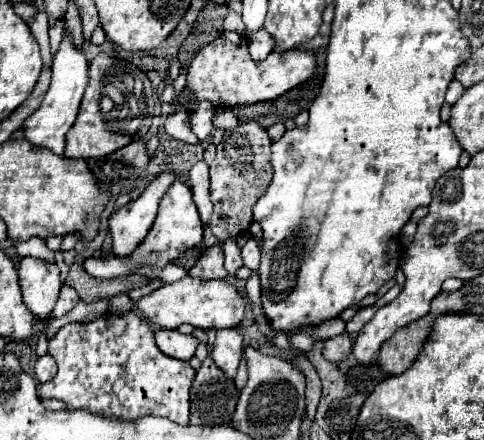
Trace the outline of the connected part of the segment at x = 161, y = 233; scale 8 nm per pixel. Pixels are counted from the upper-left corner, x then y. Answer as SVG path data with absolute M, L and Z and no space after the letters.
M174 182L172 188L168 190L168 194L162 198L160 208L158 208L158 216L150 228L150 232L146 234L144 242L140 242L134 252L130 256L110 256L104 262L92 262L90 268L84 268L90 276L96 278L118 278L118 276L130 276L134 274L140 266L150 266L152 270L162 270L168 264L172 264L182 252L186 252L188 248L194 248L202 242L202 234L204 228L200 224L198 218L198 210L196 204L192 200L192 192L190 186L182 184L182 182Z

